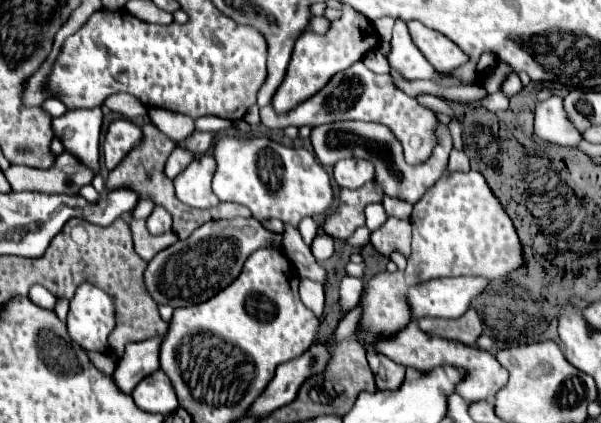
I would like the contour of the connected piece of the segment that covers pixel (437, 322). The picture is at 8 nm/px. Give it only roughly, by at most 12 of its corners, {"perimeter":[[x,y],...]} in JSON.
{"perimeter":[[473,309],[457,319],[421,317],[429,335],[475,345],[483,331]]}

